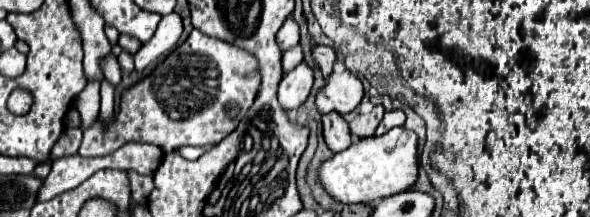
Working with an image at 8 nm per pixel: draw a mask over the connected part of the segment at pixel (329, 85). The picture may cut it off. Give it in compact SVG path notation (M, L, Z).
M348 70L334 72L326 80L326 86L318 92L316 106L322 114L338 112L340 116L346 116L352 110L356 110L356 106L362 100L362 94L362 82L356 76L352 76Z

